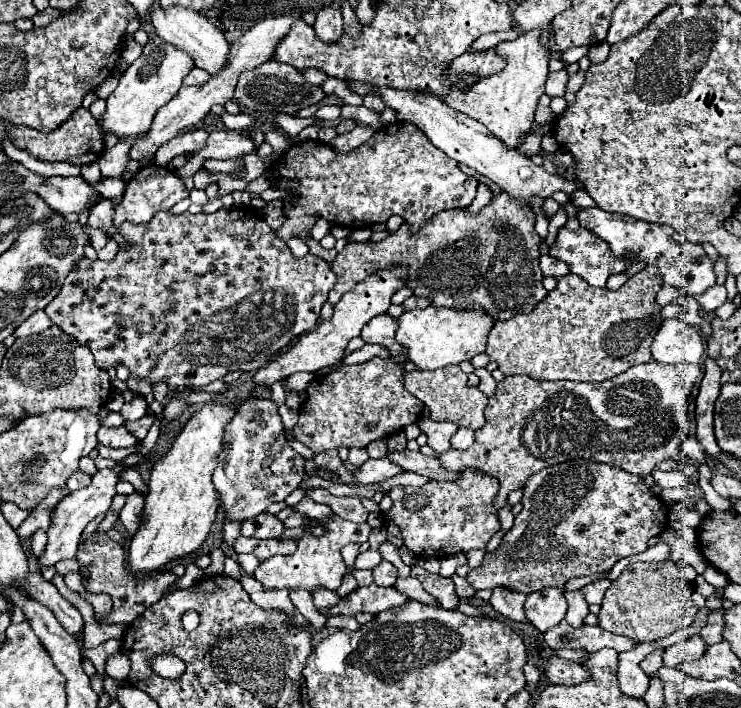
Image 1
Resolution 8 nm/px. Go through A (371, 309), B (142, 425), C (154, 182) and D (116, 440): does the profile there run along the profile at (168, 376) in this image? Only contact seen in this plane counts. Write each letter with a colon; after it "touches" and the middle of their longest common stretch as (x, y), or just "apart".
A: touches (303, 333)
B: apart
C: touches (143, 222)
D: apart

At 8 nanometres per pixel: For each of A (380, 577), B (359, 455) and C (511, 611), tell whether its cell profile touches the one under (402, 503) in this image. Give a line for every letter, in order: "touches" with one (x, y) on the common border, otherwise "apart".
A: apart
B: apart
C: apart

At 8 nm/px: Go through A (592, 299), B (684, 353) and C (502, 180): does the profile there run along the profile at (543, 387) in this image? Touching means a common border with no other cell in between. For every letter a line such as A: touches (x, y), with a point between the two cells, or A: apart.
A: touches (577, 380)
B: touches (674, 364)
C: apart

